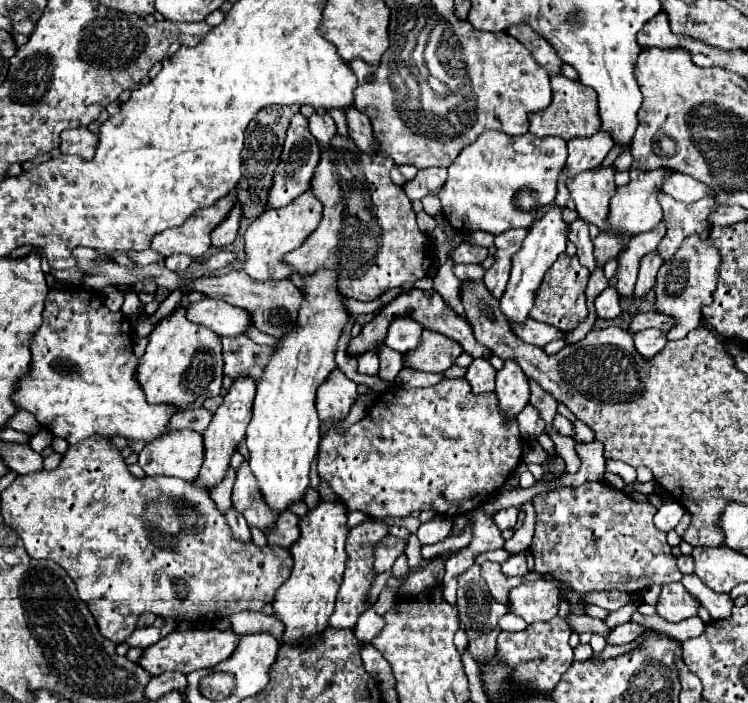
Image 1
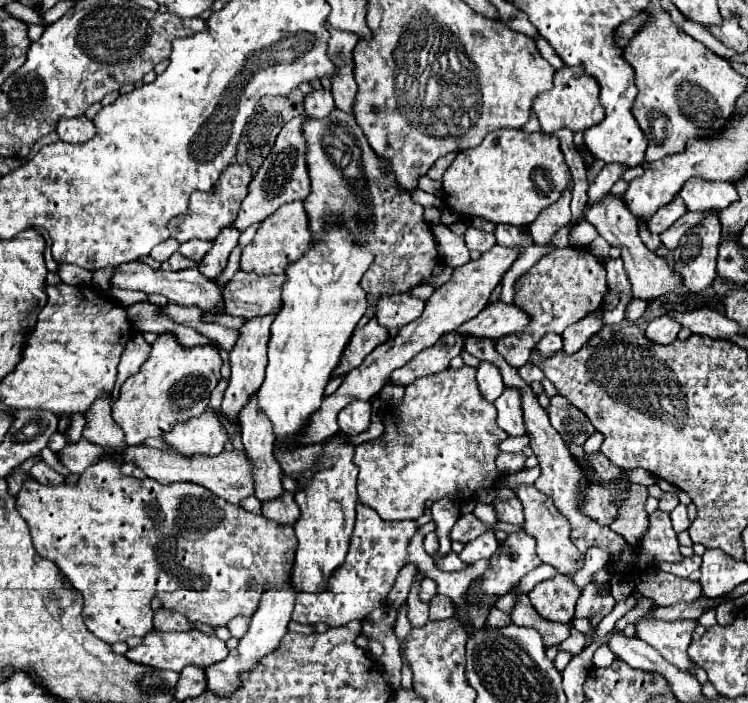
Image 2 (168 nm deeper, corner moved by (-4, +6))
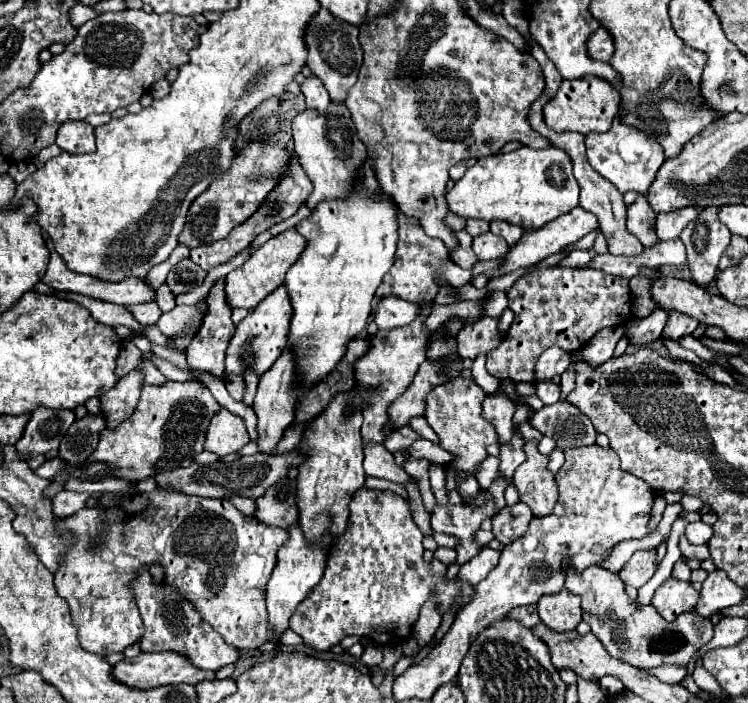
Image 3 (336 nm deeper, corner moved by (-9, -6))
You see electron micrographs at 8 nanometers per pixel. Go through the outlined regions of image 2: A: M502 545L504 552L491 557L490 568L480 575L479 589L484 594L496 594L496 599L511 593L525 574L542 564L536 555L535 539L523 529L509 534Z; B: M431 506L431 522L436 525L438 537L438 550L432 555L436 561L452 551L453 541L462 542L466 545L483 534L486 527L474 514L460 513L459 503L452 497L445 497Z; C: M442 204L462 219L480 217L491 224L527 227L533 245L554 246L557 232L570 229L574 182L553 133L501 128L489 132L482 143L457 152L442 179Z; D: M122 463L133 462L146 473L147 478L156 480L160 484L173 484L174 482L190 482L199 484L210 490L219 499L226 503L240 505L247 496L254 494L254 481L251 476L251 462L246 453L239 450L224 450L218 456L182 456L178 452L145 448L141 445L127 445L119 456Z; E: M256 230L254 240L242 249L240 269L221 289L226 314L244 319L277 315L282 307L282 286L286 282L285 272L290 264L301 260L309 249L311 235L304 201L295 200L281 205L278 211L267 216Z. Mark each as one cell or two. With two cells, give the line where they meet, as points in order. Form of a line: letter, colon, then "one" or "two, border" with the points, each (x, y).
A: one
B: two, border (461, 515), (457, 518), (449, 532), (449, 536), (453, 540)
C: two, border (571, 179), (559, 197), (545, 207), (528, 227)
D: one
E: two, border (240, 269), (255, 271), (259, 274), (284, 274)

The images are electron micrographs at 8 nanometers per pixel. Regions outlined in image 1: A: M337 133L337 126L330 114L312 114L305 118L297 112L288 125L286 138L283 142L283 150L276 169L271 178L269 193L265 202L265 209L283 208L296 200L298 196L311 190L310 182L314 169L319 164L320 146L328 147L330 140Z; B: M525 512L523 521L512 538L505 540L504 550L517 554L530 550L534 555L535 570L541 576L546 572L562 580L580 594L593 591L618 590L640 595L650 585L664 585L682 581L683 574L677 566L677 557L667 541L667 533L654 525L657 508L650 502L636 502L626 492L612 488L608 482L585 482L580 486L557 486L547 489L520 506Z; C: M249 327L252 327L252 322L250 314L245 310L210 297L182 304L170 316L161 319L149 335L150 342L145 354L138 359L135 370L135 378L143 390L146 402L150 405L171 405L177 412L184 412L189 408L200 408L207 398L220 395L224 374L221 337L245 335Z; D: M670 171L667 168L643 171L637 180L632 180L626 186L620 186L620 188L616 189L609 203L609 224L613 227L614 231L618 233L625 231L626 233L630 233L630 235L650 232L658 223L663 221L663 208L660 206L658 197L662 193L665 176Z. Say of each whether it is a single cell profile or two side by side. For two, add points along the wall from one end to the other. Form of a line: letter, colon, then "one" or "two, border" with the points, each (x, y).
A: two, border (308, 118), (308, 129), (320, 145)
B: two, border (531, 502), (534, 509), (534, 532), (529, 549)
C: two, border (181, 306), (183, 312), (191, 321), (204, 325), (221, 336)
D: one

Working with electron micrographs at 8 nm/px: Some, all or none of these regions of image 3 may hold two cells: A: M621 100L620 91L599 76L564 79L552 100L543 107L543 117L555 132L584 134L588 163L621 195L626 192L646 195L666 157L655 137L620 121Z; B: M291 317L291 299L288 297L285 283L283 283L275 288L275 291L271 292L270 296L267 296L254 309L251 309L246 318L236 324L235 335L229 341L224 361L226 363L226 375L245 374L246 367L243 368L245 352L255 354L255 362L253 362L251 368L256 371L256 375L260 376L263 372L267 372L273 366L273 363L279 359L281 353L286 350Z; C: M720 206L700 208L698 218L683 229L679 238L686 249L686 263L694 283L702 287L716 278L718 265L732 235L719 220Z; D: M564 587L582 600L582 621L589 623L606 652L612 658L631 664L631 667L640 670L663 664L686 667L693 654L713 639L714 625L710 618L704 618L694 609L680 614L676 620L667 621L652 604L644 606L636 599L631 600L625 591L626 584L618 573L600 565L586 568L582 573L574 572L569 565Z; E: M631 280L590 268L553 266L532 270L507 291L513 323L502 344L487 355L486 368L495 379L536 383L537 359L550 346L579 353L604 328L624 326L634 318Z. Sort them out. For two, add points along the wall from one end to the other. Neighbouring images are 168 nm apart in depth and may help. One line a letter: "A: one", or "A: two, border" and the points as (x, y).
A: two, border (618, 116), (611, 122), (606, 131), (593, 131), (585, 135)
B: one
C: one
D: one
E: one

